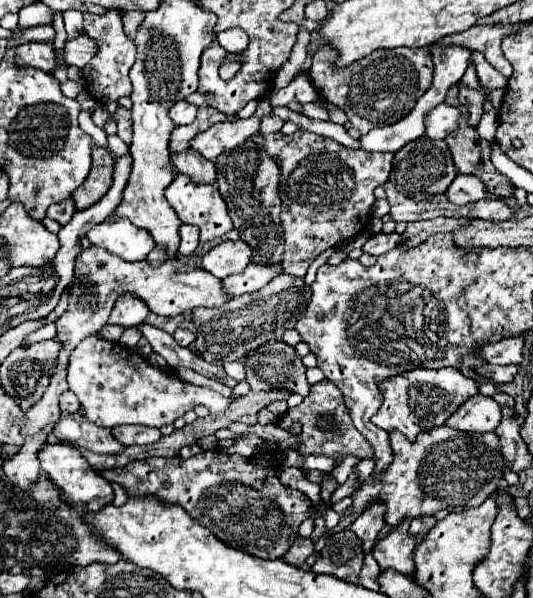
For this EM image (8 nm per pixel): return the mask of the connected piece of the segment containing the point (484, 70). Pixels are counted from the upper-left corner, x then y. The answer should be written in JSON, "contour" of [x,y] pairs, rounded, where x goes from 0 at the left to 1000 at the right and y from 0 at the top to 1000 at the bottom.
{"contour":[[[887,89],[884,99],[891,105],[895,129],[899,129],[899,139],[906,142],[910,156],[921,156],[929,149],[947,149],[951,145],[951,132],[936,119],[929,119],[902,89]]]}

